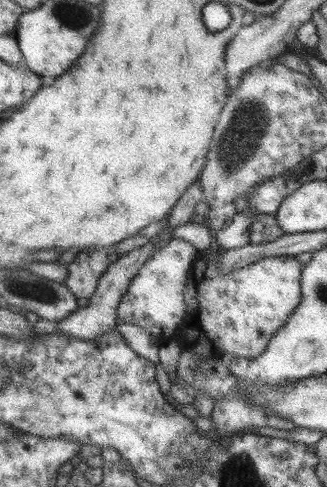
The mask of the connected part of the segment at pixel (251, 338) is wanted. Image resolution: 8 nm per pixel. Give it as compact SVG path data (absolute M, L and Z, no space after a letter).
M209 247L199 251L193 260L184 294L187 303L186 315L173 336L178 339L180 346L185 351L191 351L194 354L194 360L198 364L202 364L207 359L219 359L223 353L231 353L245 358L259 356L266 350L273 334L289 320L296 306L299 306L302 301L301 276L303 267L297 258L288 255L273 256L263 258L229 273L221 273L214 271L216 255L218 255L216 247Z

